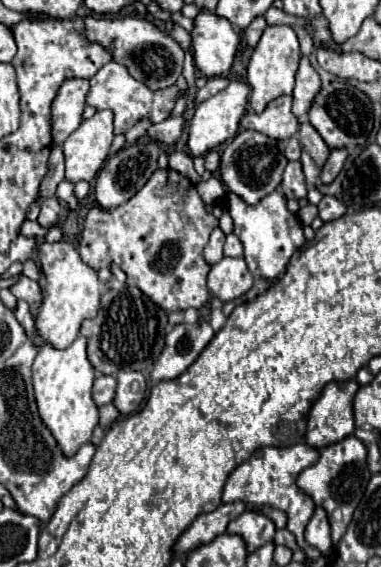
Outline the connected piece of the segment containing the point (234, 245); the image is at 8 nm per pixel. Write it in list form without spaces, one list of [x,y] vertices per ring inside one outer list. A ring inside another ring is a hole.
[[[230,233],[230,235],[226,235],[226,243],[224,243],[224,255],[226,257],[242,257],[242,243],[240,243],[240,239],[234,235],[234,233]]]

